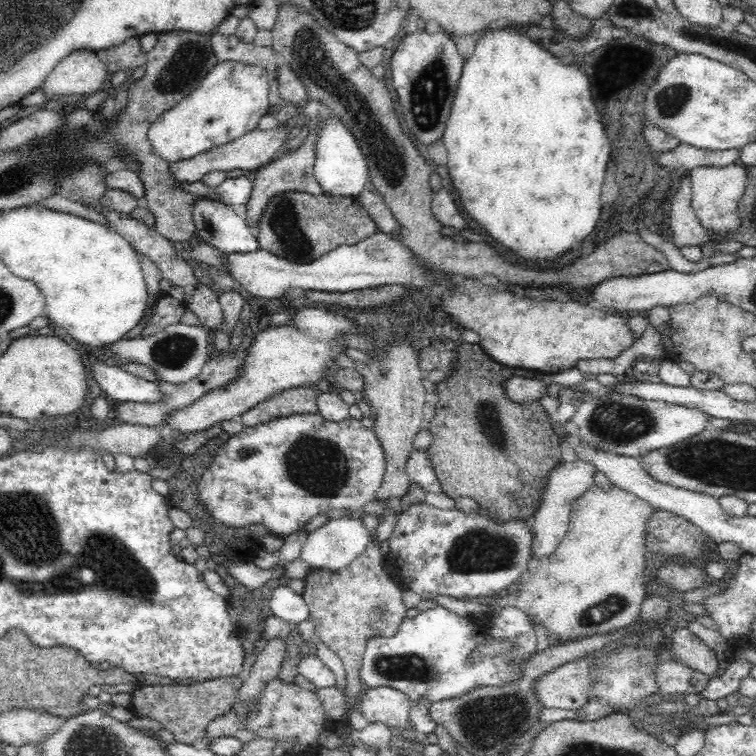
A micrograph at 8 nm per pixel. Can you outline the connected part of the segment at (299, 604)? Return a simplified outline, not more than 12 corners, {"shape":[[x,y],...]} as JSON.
{"shape":[[280,584],[270,606],[278,618],[297,626],[309,618],[303,595]]}

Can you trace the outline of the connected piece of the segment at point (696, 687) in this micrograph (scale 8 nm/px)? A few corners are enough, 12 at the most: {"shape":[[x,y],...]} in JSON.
{"shape":[[664,659],[656,668],[661,694],[698,694],[712,682]]}

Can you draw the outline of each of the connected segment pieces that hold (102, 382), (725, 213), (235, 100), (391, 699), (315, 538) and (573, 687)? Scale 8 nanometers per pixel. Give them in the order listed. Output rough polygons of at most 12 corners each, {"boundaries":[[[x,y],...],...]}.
{"boundaries":[[[92,364],[106,398],[119,404],[158,404],[158,381],[134,376],[117,364]],[[699,166],[687,172],[702,227],[722,237],[740,225],[747,170]],[[219,61],[152,123],[180,162],[258,128],[267,70]],[[390,687],[364,688],[358,710],[393,731],[409,726],[412,705]],[[329,518],[308,534],[301,558],[346,568],[372,536],[362,519]],[[577,659],[534,682],[544,708],[586,704],[590,662]]]}

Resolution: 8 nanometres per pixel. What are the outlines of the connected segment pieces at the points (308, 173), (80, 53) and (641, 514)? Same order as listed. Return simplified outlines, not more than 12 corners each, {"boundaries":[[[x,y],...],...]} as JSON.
{"boundaries":[[[318,115],[293,153],[260,167],[246,204],[256,234],[270,198],[289,192],[324,195],[314,142]],[[78,50],[51,70],[41,89],[49,102],[104,86],[107,68]],[[594,482],[491,600],[551,645],[634,624],[653,506]]]}

